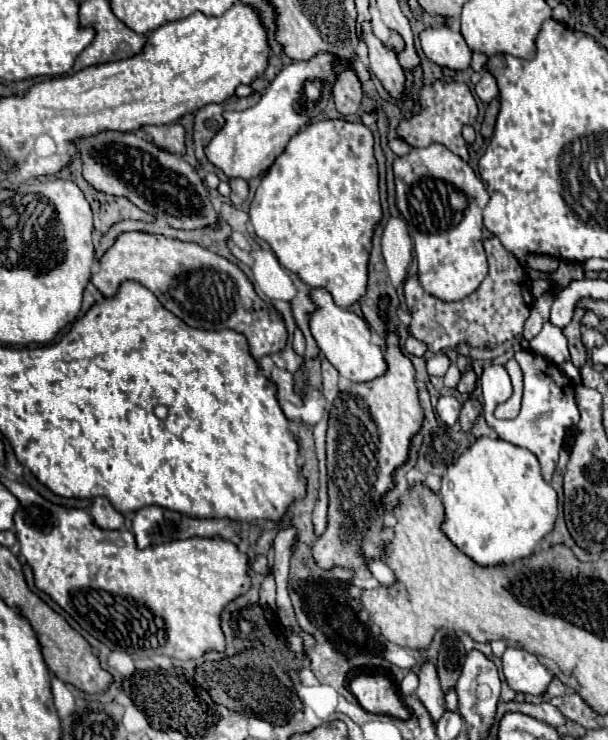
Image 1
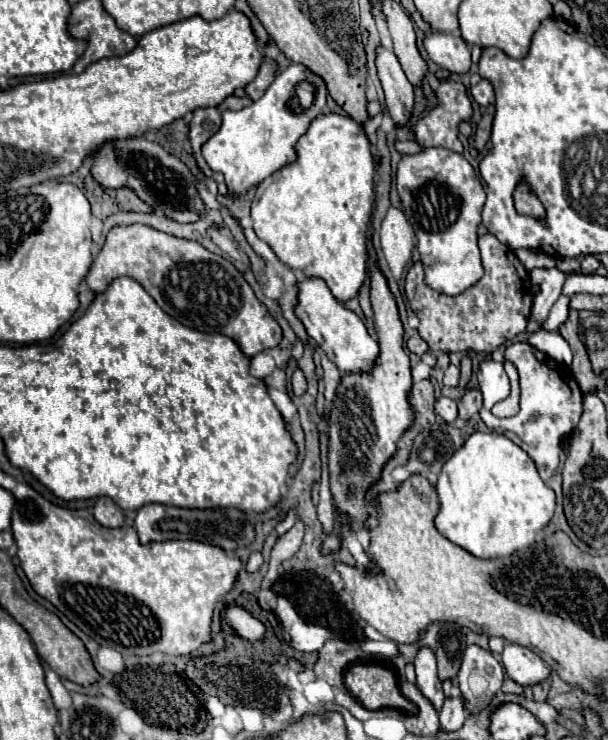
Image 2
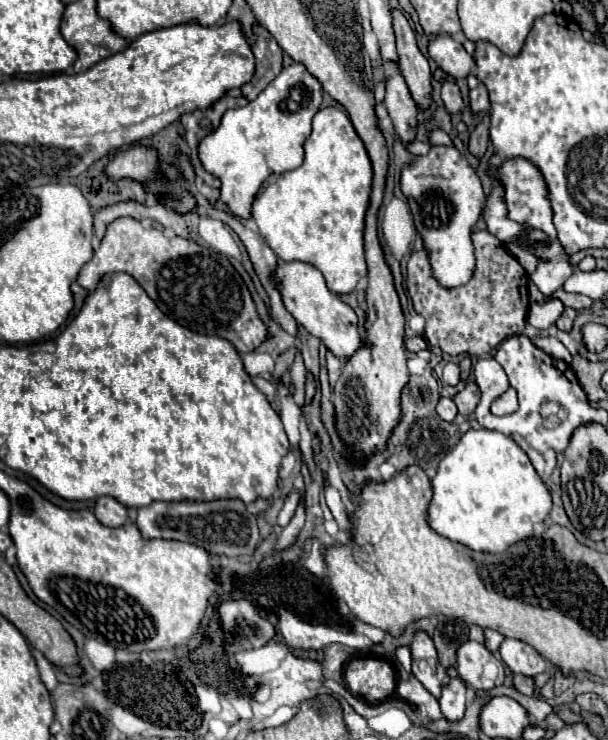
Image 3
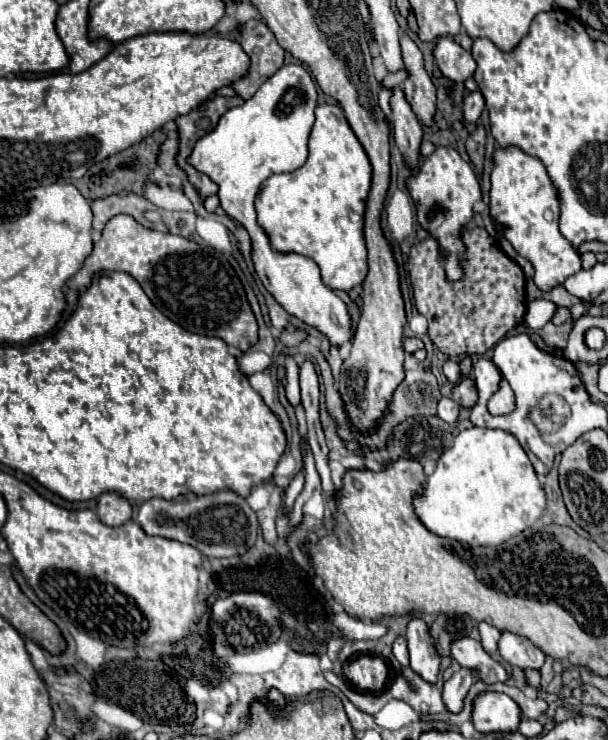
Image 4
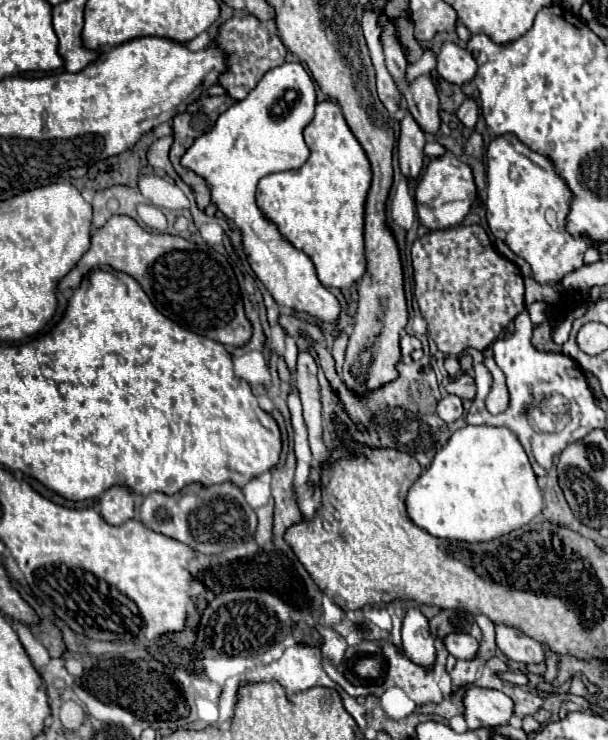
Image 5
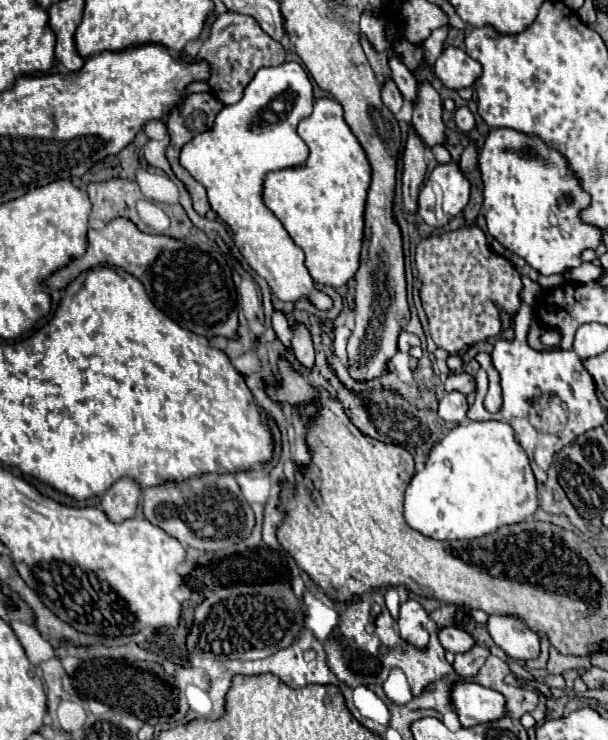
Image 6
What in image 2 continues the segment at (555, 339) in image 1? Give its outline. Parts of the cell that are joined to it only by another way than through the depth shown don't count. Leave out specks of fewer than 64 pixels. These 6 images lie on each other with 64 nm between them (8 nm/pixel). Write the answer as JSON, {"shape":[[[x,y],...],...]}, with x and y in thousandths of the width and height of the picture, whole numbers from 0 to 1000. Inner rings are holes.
{"shape":[[[888,446],[882,451],[875,451],[868,457],[868,465],[878,468],[882,473],[895,476],[898,481],[905,481],[908,486],[914,486],[918,492],[941,492],[941,476],[934,462],[918,451],[918,449],[901,449],[901,446]]]}

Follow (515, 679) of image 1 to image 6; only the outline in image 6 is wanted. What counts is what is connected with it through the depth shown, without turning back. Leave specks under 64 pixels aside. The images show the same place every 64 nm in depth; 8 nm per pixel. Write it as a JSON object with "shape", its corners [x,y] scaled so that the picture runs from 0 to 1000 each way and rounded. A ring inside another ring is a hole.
{"shape":[[[806,832],[799,843],[803,857],[839,889],[875,892],[888,884],[888,862],[849,832]]]}

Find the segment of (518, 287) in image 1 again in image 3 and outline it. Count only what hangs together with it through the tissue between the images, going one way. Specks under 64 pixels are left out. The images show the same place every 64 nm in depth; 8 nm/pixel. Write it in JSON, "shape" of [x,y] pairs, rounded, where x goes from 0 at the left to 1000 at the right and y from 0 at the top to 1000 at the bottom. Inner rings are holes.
{"shape":[[[786,311],[776,316],[783,335],[783,368],[780,376],[763,389],[734,392],[711,378],[711,365],[704,362],[701,341],[678,341],[671,351],[671,397],[678,403],[681,419],[697,427],[697,457],[707,468],[724,470],[740,481],[753,478],[786,478],[799,481],[819,470],[832,457],[862,449],[868,424],[868,370],[855,354],[836,341],[832,330],[816,324],[803,311]]]}

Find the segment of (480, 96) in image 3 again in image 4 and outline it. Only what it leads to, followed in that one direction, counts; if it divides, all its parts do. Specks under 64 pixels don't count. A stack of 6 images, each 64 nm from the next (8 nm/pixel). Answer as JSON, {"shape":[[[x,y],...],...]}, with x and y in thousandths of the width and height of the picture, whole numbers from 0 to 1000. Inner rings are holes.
{"shape":[[[789,122],[773,124],[766,130],[766,135],[763,135],[763,159],[770,165],[783,165],[789,159],[793,149],[796,149],[796,130],[793,130],[793,124]]]}

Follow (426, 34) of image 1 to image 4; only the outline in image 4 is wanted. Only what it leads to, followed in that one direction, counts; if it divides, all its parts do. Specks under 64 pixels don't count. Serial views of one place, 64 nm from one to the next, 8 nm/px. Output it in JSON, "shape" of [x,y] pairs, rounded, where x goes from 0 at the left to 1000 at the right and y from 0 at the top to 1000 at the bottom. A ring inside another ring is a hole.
{"shape":[[[724,51],[714,62],[714,81],[727,100],[747,111],[763,111],[783,95],[783,84],[773,70],[766,70],[743,51]]]}

